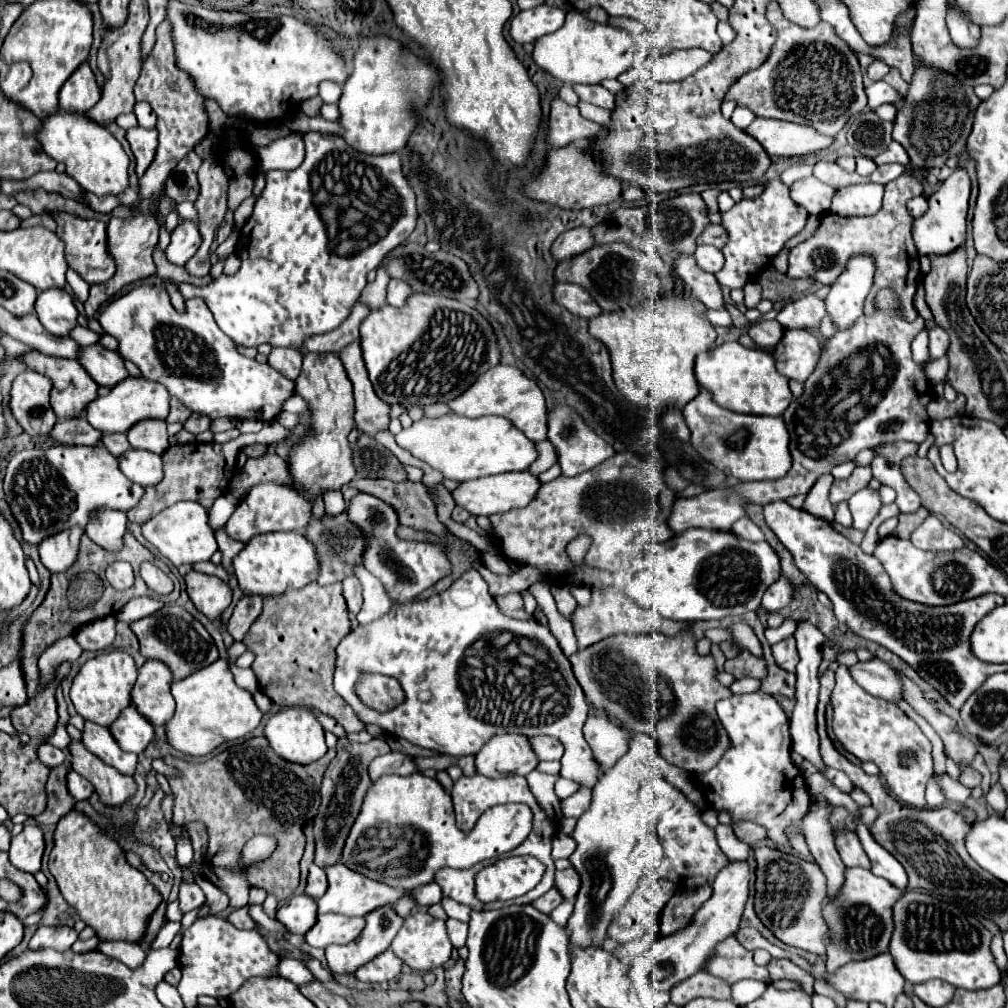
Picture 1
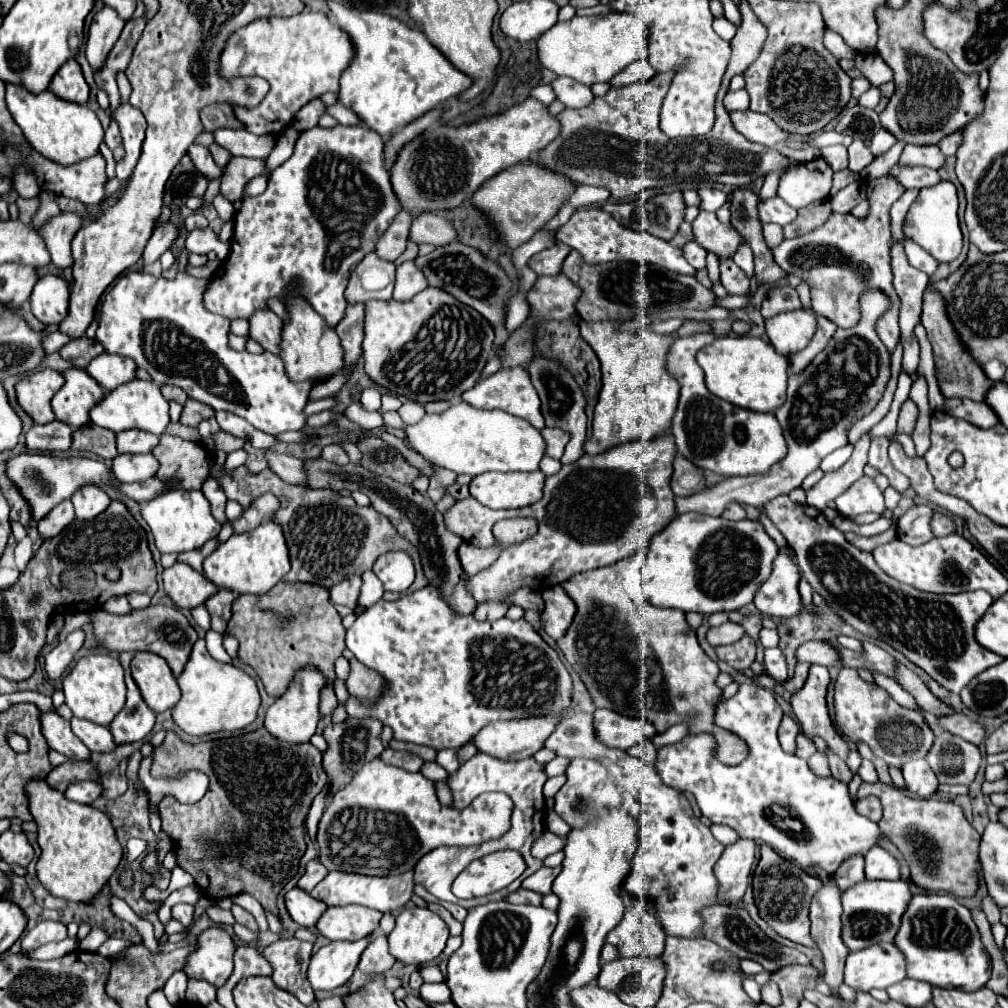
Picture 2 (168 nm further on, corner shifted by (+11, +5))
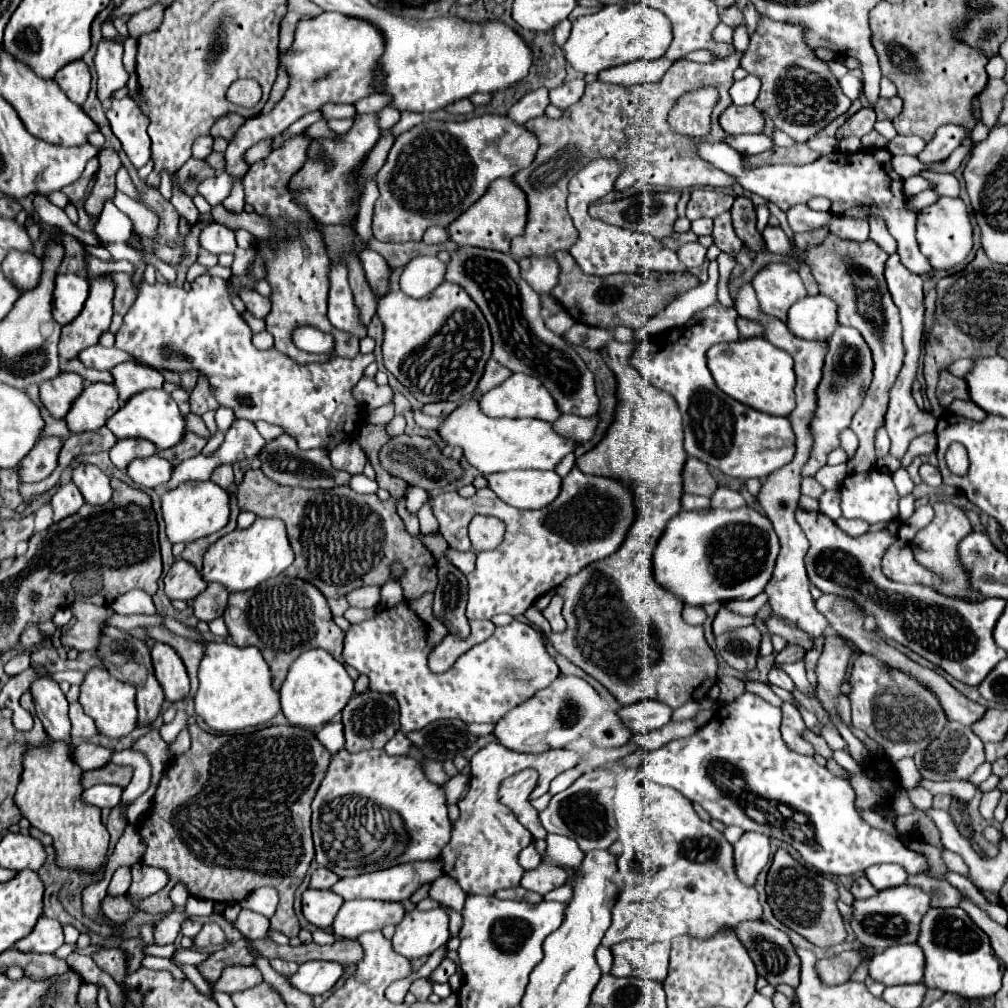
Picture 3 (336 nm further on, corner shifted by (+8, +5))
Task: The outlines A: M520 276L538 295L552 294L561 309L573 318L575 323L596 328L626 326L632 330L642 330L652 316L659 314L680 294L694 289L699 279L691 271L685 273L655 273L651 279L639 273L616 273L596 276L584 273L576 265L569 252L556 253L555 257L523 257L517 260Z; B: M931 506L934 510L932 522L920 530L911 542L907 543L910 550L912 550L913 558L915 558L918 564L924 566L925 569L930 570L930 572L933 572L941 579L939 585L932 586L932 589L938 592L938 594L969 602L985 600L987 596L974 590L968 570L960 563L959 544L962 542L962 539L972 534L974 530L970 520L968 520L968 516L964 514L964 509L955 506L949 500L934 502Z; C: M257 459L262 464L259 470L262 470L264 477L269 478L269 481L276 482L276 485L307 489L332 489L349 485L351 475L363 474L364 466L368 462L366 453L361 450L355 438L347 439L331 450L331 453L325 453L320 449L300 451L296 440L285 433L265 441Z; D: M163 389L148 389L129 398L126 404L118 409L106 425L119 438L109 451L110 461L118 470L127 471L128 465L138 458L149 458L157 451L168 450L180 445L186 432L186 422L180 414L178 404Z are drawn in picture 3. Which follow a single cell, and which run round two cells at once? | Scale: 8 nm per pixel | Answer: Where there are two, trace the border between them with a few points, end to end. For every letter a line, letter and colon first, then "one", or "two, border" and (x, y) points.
A: two, border (555, 257), (558, 275), (555, 284), (548, 292)
B: one
C: two, border (329, 453), (331, 465), (350, 475)
D: two, border (119, 439), (141, 437), (147, 439), (157, 450)

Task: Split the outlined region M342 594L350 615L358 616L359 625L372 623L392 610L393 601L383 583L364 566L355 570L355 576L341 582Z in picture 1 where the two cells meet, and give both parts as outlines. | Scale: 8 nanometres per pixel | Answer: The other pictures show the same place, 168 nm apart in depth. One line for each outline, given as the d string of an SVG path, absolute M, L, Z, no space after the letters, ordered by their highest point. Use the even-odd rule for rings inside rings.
M359 566L355 570L355 577L360 580L363 587L362 608L356 617L359 625L372 623L392 610L393 601L375 575L366 567Z
M351 576L343 579L341 585L344 600L346 605L348 605L347 609L350 611L350 615L356 615L356 613L359 613L360 608L362 608L363 603L362 584L355 576Z

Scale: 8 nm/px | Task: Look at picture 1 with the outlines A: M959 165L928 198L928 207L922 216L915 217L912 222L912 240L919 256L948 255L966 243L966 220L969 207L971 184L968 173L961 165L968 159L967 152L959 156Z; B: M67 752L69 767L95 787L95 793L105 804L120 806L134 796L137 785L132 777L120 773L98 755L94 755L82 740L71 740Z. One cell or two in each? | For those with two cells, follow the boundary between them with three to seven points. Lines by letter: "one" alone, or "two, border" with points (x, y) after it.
A: one
B: one

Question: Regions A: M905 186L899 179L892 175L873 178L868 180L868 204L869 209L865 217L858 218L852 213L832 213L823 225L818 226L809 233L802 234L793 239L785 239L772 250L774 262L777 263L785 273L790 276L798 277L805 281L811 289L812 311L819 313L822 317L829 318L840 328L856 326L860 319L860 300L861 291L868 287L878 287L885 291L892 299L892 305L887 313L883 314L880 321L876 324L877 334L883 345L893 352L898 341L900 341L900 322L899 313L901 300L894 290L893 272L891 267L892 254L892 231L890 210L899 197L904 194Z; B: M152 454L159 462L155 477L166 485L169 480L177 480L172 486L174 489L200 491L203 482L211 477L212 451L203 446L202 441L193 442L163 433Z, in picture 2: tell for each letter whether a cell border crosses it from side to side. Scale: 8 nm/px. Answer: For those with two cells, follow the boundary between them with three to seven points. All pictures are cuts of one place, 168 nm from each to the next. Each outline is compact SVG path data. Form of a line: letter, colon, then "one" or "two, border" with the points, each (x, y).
A: one
B: one

